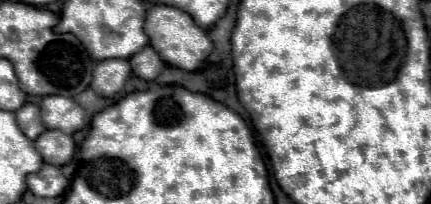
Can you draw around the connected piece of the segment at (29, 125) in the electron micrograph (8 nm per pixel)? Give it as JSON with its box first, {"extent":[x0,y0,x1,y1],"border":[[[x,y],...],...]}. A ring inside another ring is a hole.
{"extent":[17,102,45,140],"border":[[[31,102],[23,104],[23,108],[17,110],[17,124],[29,140],[35,140],[39,134],[45,132],[41,116],[39,116],[39,108]]]}

